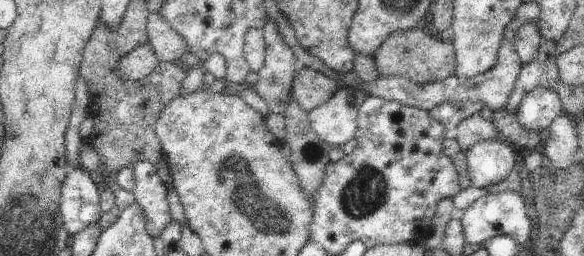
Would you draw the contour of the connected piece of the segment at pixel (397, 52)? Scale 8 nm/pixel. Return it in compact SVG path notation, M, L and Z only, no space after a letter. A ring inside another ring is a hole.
M422 25L393 32L372 57L380 77L406 78L419 85L435 83L454 75L457 65L454 45L440 41L439 36L424 34Z

